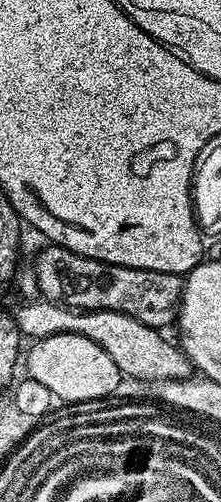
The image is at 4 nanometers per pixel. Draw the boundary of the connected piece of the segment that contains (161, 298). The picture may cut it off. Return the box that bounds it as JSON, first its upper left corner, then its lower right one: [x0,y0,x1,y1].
[34,245,184,329]

